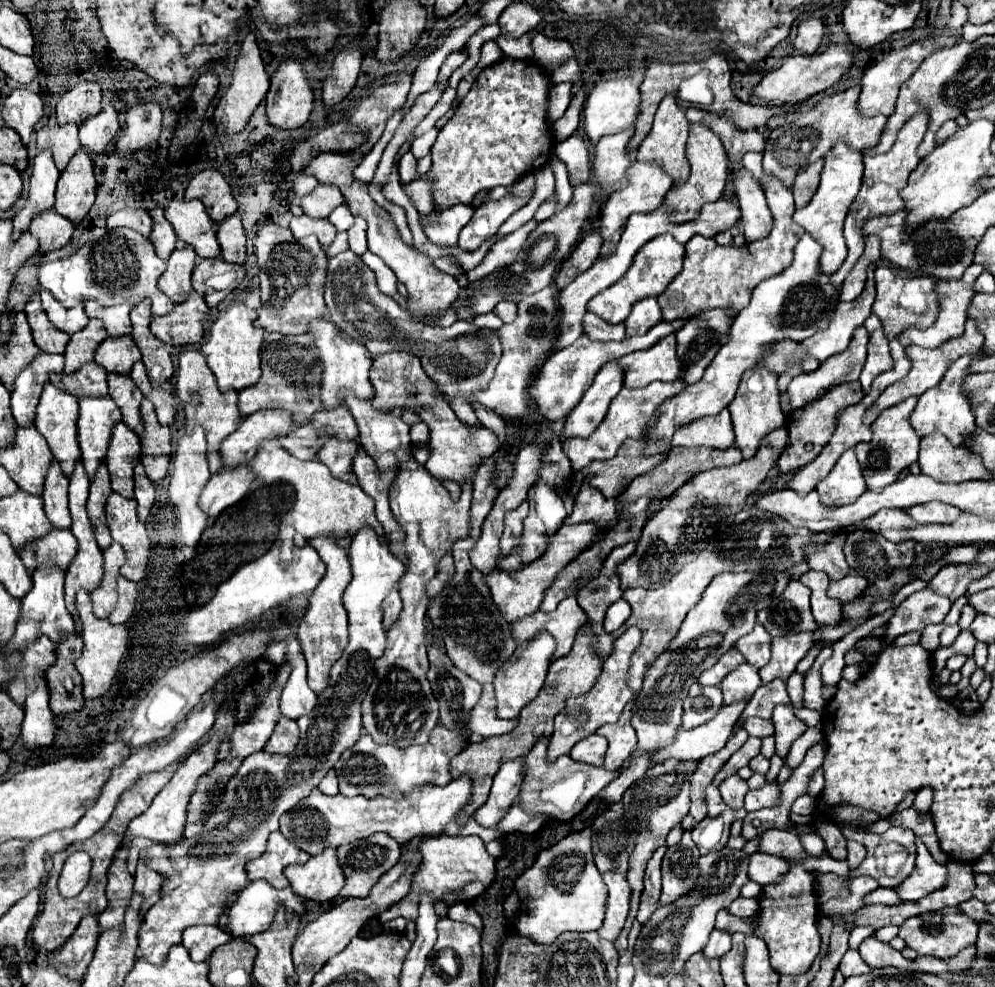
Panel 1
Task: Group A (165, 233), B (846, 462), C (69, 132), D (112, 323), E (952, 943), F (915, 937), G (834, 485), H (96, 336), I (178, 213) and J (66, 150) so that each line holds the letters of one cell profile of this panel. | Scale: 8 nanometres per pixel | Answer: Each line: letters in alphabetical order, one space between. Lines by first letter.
A
B G
C J
D
E F
H
I

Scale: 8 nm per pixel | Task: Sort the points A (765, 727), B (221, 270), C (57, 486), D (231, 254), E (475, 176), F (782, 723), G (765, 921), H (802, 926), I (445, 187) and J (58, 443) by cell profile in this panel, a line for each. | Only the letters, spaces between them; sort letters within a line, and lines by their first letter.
A
B
C
D
E I
F
G H
J

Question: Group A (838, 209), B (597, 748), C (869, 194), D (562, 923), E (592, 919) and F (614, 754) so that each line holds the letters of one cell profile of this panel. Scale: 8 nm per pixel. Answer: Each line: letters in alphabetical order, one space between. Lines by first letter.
A
B
C
D E
F

